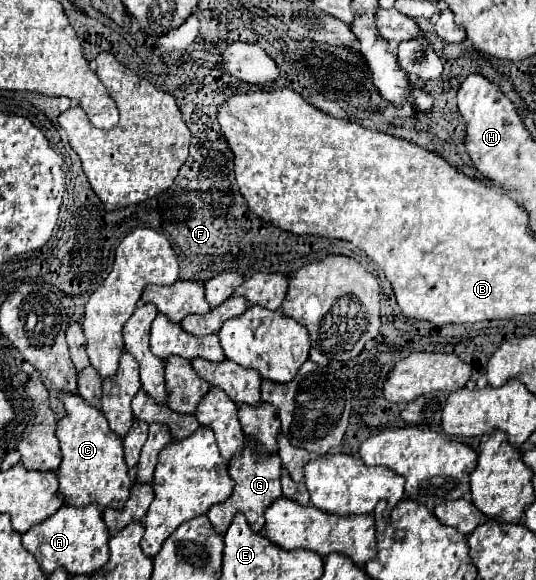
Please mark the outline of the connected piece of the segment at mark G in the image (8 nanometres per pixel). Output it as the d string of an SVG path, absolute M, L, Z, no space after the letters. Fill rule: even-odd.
M246 443L242 455L234 457L230 463L228 463L228 473L230 477L234 479L234 491L232 491L232 497L228 501L224 501L222 505L216 505L212 507L206 517L210 519L212 527L216 533L224 535L226 529L230 527L234 515L242 513L246 519L248 519L248 525L252 527L254 533L260 533L262 527L264 527L264 511L276 501L282 497L282 491L280 491L280 473L282 473L282 463L280 463L280 457L278 455L268 455L268 457L258 457L254 455L254 449L252 445Z

